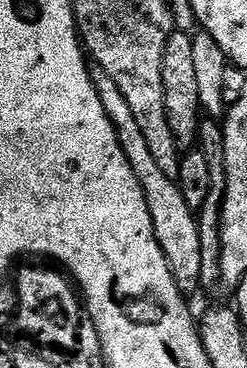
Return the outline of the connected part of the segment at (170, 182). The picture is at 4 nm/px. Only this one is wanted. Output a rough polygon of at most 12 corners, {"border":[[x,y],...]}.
{"border":[[91,68],[122,153],[146,193],[176,284],[202,287],[197,212],[166,177],[122,89]]}

